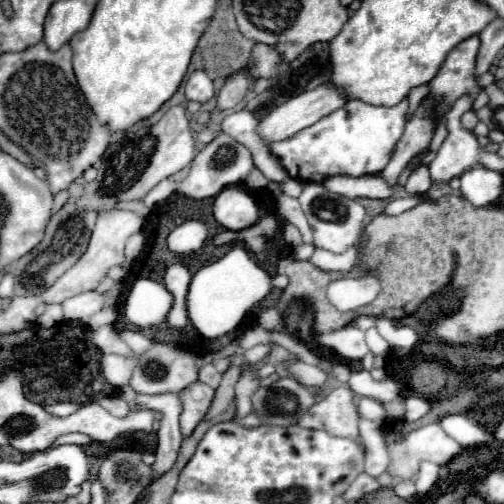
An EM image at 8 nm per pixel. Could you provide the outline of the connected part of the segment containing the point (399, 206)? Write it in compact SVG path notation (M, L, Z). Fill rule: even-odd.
M409 196L409 198L395 198L395 200L389 200L389 204L387 204L387 208L385 208L385 214L391 214L391 216L395 216L395 214L401 214L401 212L405 212L405 210L411 210L411 208L415 208L417 204L421 204L421 202L435 202L435 200L431 200L431 198L425 198L425 196Z

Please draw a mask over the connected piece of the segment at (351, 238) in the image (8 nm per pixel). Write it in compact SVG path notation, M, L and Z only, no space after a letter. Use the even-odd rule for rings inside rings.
M305 184L301 196L299 196L299 204L305 212L305 218L309 222L309 226L313 228L313 240L317 248L341 254L345 250L349 250L351 246L357 246L361 236L363 236L363 218L365 218L365 210L357 200L345 200L343 196L337 196L329 190L325 190L321 184Z

